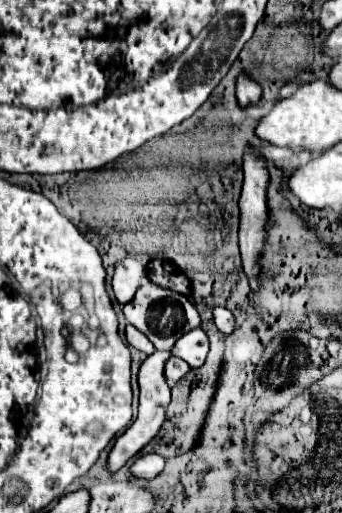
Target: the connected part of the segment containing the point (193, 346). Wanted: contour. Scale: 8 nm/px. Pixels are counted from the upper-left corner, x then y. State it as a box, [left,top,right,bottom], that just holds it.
[172,329,208,367]

